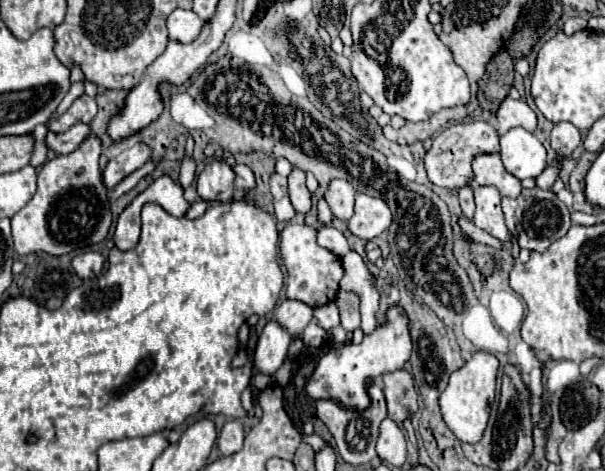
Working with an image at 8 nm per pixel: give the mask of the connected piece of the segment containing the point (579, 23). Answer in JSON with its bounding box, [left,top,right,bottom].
[564,17,588,35]

